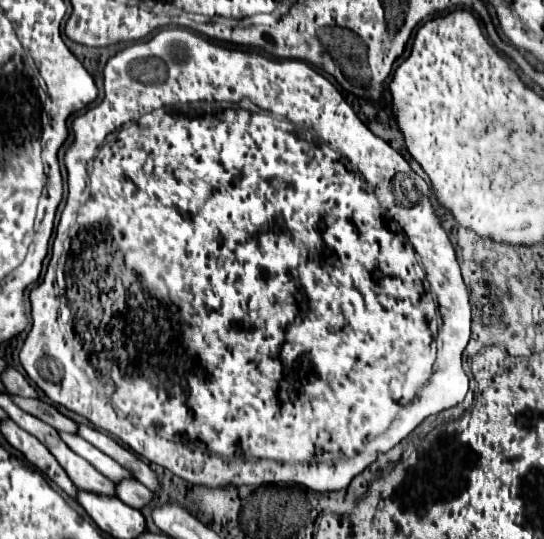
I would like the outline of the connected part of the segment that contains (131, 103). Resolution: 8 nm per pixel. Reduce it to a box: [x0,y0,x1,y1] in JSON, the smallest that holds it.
[19,28,471,492]

